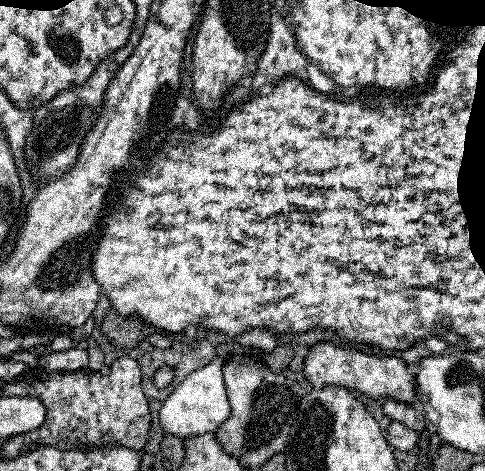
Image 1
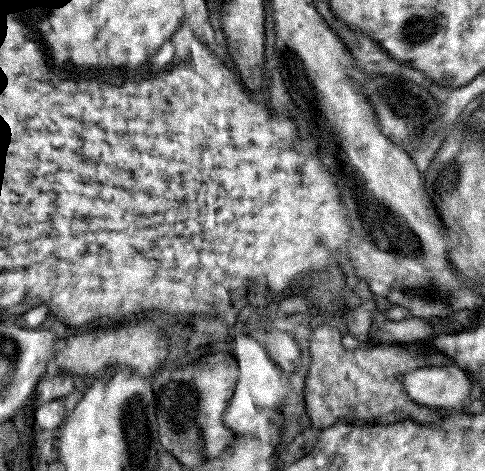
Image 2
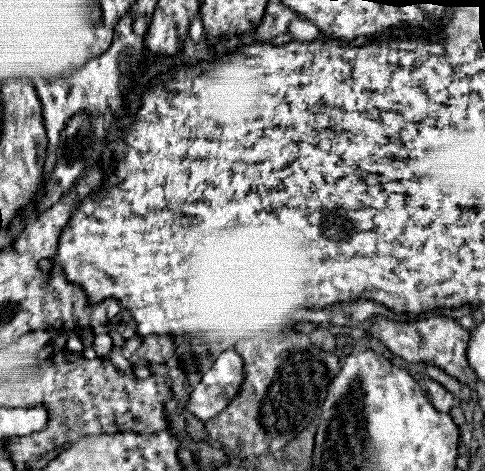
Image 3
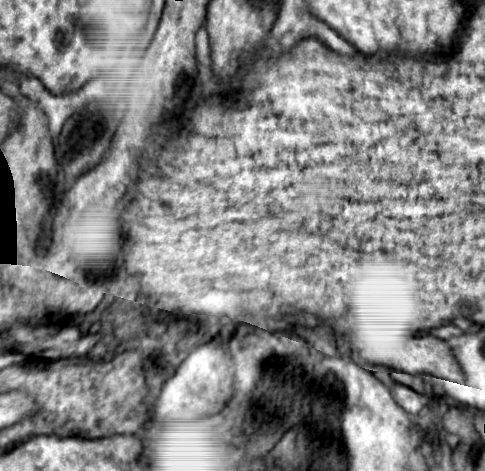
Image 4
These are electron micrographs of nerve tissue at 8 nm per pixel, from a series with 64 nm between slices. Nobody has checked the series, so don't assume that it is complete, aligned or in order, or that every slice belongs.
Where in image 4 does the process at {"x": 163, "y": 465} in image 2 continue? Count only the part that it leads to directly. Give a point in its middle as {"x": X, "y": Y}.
{"x": 284, "y": 453}

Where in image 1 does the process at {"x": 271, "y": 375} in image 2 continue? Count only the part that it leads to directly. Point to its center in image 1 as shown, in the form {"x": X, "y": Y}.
{"x": 198, "y": 405}

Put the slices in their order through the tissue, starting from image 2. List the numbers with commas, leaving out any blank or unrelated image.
2, 1, 4, 3

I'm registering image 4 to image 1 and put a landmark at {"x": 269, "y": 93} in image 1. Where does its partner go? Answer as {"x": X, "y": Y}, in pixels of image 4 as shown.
{"x": 289, "y": 62}

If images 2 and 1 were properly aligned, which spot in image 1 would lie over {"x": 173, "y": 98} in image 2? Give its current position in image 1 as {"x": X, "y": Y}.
{"x": 312, "y": 117}

